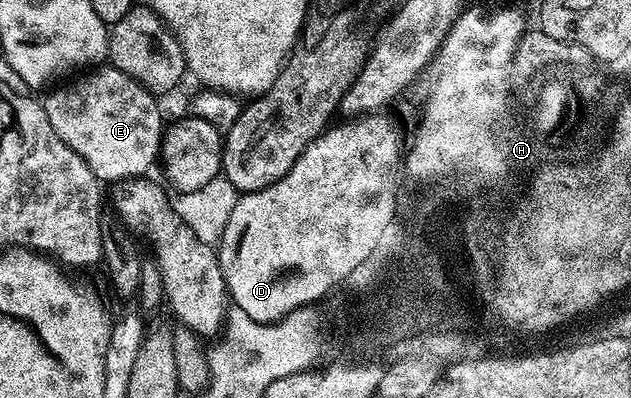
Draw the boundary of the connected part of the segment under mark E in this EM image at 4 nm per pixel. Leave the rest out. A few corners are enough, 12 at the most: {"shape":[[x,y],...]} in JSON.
{"shape":[[95,67],[42,98],[100,182],[144,176],[165,128],[156,94]]}

